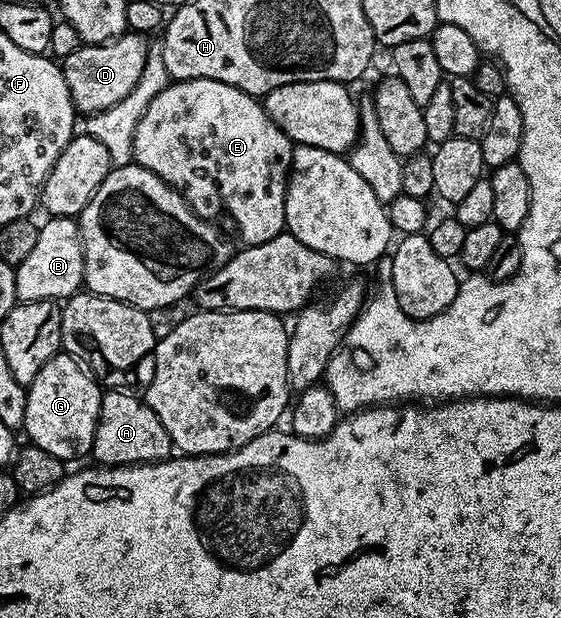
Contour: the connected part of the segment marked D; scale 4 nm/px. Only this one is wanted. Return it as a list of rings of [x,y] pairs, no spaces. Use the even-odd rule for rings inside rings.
[[[125,32],[112,42],[97,46],[81,44],[69,58],[63,59],[64,79],[70,88],[70,96],[81,115],[97,114],[106,108],[114,108],[118,100],[130,96],[142,76],[142,68],[148,59],[149,39],[143,34]]]

